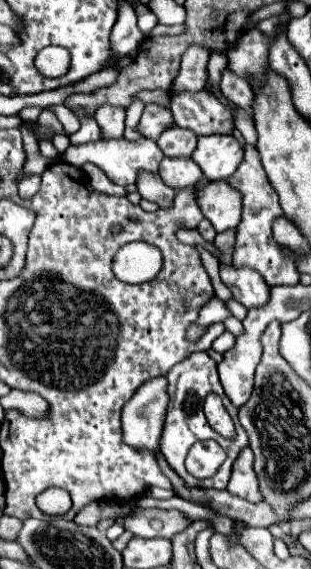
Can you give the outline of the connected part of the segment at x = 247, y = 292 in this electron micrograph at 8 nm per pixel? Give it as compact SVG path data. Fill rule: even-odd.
M221 265L221 279L231 289L233 299L245 305L247 309L263 307L269 303L269 297L271 297L269 287L265 285L265 281L261 281L257 271L233 269L233 265L229 267Z

